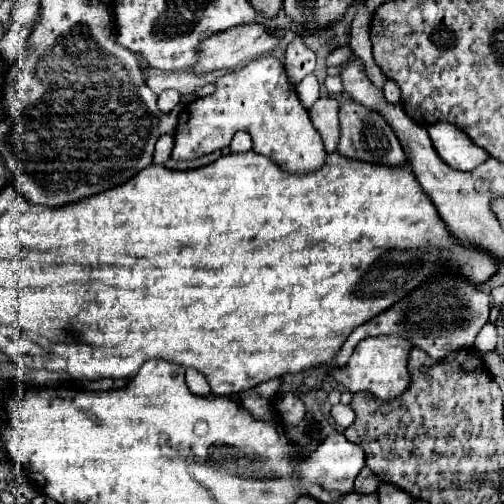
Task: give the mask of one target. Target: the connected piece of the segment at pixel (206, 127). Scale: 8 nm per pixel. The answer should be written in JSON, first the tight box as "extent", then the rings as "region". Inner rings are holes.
{"extent":[172,56,326,174],"region":[[[264,56],[258,58],[238,70],[232,70],[220,78],[216,78],[214,82],[216,90],[210,96],[198,98],[190,104],[186,104],[180,112],[180,124],[176,128],[174,134],[174,150],[172,150],[172,158],[174,160],[192,160],[198,158],[202,154],[210,154],[214,150],[222,150],[230,144],[234,132],[244,130],[252,136],[254,142],[254,150],[266,158],[270,158],[272,162],[276,162],[278,166],[282,166],[282,170],[292,172],[292,174],[308,174],[308,172],[316,172],[318,168],[322,168],[326,164],[326,150],[324,150],[324,142],[320,132],[314,128],[308,110],[300,104],[298,96],[296,96],[296,88],[290,84],[284,66],[274,58],[274,56]]]}

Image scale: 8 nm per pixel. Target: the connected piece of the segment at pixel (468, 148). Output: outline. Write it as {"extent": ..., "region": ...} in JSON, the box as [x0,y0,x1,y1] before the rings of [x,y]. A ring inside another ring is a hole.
{"extent":[428,124,488,172],"region":[[[430,124],[428,134],[438,156],[456,170],[470,172],[488,160],[486,152],[470,142],[460,128],[454,128],[454,124]]]}

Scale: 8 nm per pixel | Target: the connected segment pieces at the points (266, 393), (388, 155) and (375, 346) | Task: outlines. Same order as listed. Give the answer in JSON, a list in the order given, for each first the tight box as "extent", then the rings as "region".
[{"extent":[256,380,280,398],"region":[[[268,380],[268,382],[262,382],[260,386],[256,386],[256,392],[258,392],[258,396],[262,396],[262,398],[270,398],[270,396],[274,396],[276,392],[278,392],[278,388],[280,388],[280,380]]]},{"extent":[338,100,406,168],"region":[[[342,100],[340,102],[340,142],[338,142],[338,152],[346,158],[356,158],[362,162],[372,162],[372,164],[382,164],[382,166],[392,166],[398,168],[406,162],[404,150],[398,144],[398,138],[390,130],[382,118],[364,108],[362,104],[358,106],[354,100]]]},{"extent":[328,336,412,398],"region":[[[380,336],[380,338],[366,338],[362,342],[356,344],[350,360],[346,366],[336,366],[332,370],[328,370],[328,376],[332,380],[336,380],[338,384],[342,384],[344,388],[348,388],[350,392],[358,392],[358,390],[366,390],[372,392],[378,398],[394,398],[398,394],[402,394],[408,388],[408,368],[406,368],[406,360],[408,360],[408,352],[410,352],[412,344],[406,344],[404,340],[398,340],[398,336]]]}]

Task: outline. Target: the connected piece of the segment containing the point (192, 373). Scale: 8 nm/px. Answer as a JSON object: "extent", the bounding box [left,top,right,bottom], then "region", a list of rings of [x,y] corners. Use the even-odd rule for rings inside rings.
{"extent":[186,370,211,396],"region":[[[186,370],[186,384],[188,384],[188,388],[194,392],[194,394],[200,394],[200,396],[206,396],[211,393],[210,386],[200,374],[200,372],[196,372],[196,370]]]}

